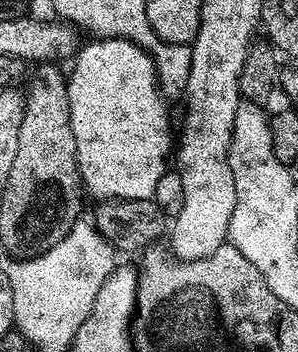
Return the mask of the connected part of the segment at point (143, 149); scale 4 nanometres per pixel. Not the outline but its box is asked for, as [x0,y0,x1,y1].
[66,39,172,201]

